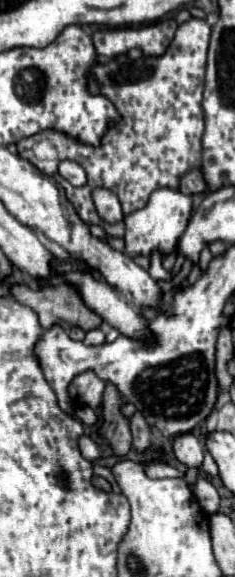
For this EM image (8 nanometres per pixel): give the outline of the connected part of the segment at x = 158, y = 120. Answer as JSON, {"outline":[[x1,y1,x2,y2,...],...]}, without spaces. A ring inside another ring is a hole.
{"outline":[[191,18,177,28,173,42,163,56,139,58,135,62,129,62,123,54,113,60,97,62,93,66,89,76,89,90,93,94,107,96,117,106,123,118,105,134,103,146,85,146,53,130,39,132,17,144,21,158,29,160,41,172,51,176,65,190,69,202,77,208,85,224,99,224,107,230,109,236,123,236,123,222,109,224,97,214,91,198,95,188,107,188,117,194,123,206,123,216,127,216,143,208,155,188,179,186,179,178,183,172,201,166,201,136,205,130,201,98,209,36,211,26,207,24,207,20],[41,140,47,140,55,148,57,158,41,160,33,154,31,148,35,148],[65,158,75,160,85,168,87,184,83,188,73,188,63,176,59,176,57,164]]}

